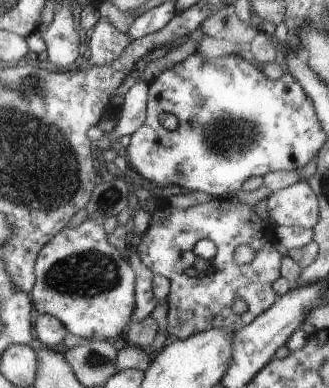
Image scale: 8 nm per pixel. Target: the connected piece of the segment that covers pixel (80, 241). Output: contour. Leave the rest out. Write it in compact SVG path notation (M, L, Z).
M85 218L78 227L68 228L67 225L62 228L56 235L53 235L39 250L35 257L35 262L33 265L33 274L35 275L35 282L33 283L32 289L29 293L29 298L31 299L31 304L33 305L32 310L34 314L48 314L55 317L62 323L66 328L67 333L72 333L72 335L78 335L84 339L92 339L94 337L96 340L109 340L113 341L118 337L123 330L126 329L129 317L132 315L133 307L135 304L134 293L134 280L135 275L129 263L116 251L112 245L108 244L106 240L106 235L102 229L102 225L98 225L95 221Z

